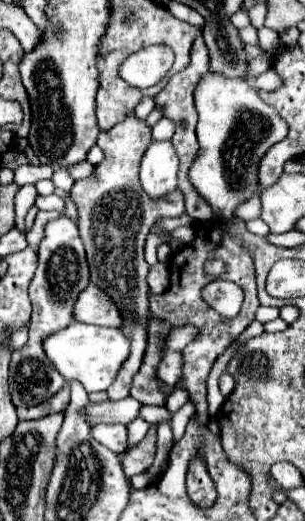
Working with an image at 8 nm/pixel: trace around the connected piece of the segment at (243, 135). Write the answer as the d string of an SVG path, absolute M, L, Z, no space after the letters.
M207 73L195 91L195 107L199 113L197 123L197 139L199 139L199 153L195 161L189 167L189 179L197 193L207 201L207 205L213 209L215 219L227 223L233 219L235 209L251 199L255 193L261 191L259 187L259 163L263 155L279 141L287 137L287 123L279 119L279 113L275 113L273 107L269 107L253 89L251 81L247 79L229 79L217 73Z

